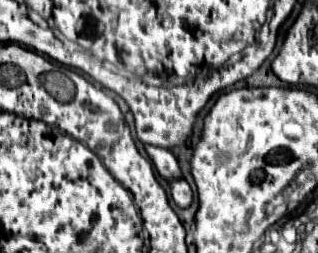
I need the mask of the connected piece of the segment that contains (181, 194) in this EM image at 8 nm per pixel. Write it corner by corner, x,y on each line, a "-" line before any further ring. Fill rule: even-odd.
171,179
169,187
171,187
171,197
179,207
189,207
191,205
193,193
191,193
191,187
185,179

